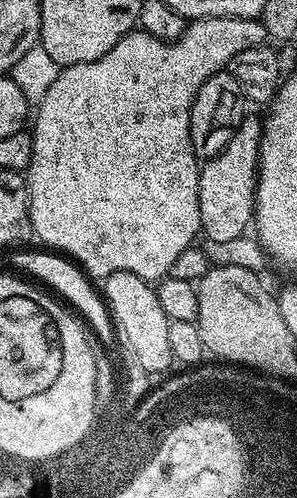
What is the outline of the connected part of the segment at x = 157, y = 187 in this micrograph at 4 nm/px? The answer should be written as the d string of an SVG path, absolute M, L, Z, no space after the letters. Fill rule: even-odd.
M203 16L199 20L191 20L187 29L176 40L162 40L153 38L153 34L142 30L130 32L128 36L122 36L109 50L109 54L101 54L93 62L81 62L80 64L66 65L60 71L57 82L49 86L43 101L37 105L36 114L33 116L33 127L30 129L33 142L33 158L29 162L25 179L27 182L27 213L31 219L31 230L34 239L40 240L40 245L54 250L65 257L70 258L87 274L88 277L105 278L114 272L128 272L137 274L142 280L158 282L170 273L174 259L181 255L181 250L192 247L196 243L195 235L200 235L201 210L197 202L197 190L199 189L199 169L201 161L196 156L191 145L189 134L189 118L193 110L193 98L197 98L197 90L213 74L224 71L227 63L241 50L255 48L268 39L267 31L259 18L241 18L240 16Z

